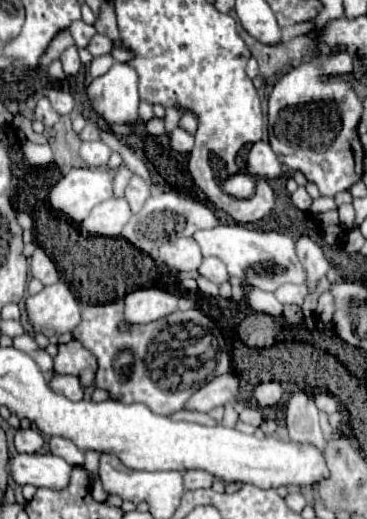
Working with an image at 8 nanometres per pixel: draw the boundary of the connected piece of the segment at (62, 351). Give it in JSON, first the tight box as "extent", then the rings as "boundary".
{"extent":[54,340,96,388],"boundary":[[[72,340],[58,348],[58,356],[54,358],[54,372],[78,376],[82,388],[86,388],[86,386],[94,384],[96,358],[80,342]]]}

